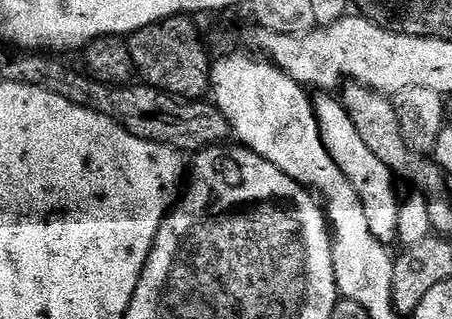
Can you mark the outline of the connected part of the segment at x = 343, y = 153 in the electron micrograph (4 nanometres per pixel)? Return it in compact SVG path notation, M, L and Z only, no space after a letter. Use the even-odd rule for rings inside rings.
M318 95L313 98L313 102L314 114L318 120L318 130L322 136L324 147L336 163L336 167L340 167L340 171L344 171L344 175L352 183L356 195L360 195L360 203L364 203L364 215L368 215L368 219L372 223L386 221L389 217L390 220L397 218L400 196L398 197L397 191L394 190L395 174L391 173L390 168L384 163L380 163L380 159L376 159L376 155L372 155L372 151L368 151L368 143L364 143L364 139L360 139L360 131L356 131L341 100L332 95Z

